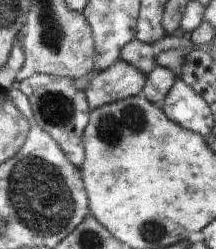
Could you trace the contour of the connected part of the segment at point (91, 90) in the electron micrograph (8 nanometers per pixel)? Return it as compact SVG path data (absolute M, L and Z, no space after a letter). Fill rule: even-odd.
M118 59L108 68L98 71L84 86L91 109L117 100L142 94L147 77L135 66Z

